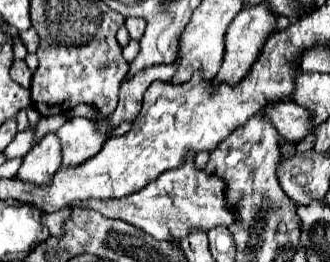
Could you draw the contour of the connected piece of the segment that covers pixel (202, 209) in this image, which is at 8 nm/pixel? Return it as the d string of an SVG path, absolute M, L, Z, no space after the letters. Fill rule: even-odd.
M194 156L186 160L180 168L166 170L158 180L152 180L142 190L128 194L124 198L110 198L110 200L86 200L86 204L74 202L70 208L86 208L96 210L106 218L118 218L124 220L156 240L180 240L184 238L192 228L210 230L214 226L228 226L234 220L234 210L226 206L224 196L224 182L218 176L208 176L204 170L198 170L194 166Z

